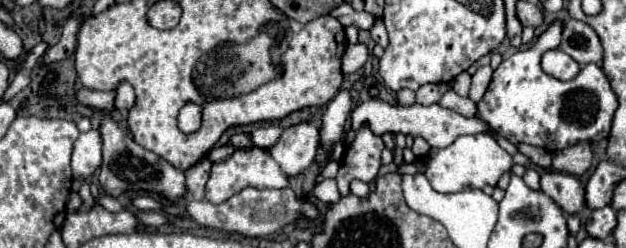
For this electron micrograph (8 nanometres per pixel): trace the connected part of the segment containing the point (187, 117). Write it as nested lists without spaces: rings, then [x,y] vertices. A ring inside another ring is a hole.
[[[186,103],[178,113],[178,129],[186,135],[196,133],[202,127],[202,107],[196,103]]]

